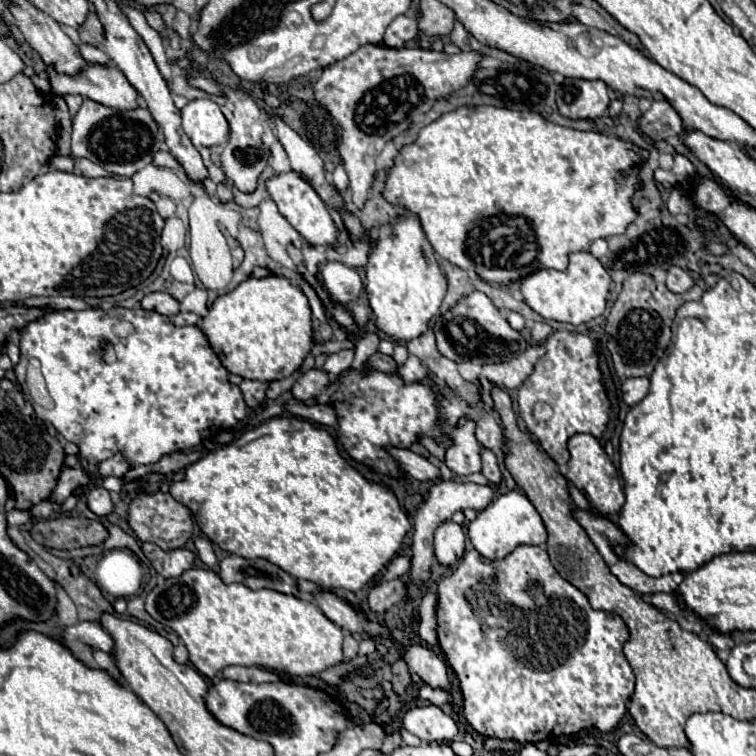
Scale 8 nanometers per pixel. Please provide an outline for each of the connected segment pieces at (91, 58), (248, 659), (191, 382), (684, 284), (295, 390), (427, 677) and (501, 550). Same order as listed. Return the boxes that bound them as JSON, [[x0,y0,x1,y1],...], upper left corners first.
[[79,44,109,66],[145,568,343,678],[19,308,247,466],[667,266,695,294],[291,370,329,402],[405,644,453,702],[467,490,547,560]]

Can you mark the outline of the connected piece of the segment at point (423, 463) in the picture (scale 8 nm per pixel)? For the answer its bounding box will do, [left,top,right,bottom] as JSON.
[391,450,441,482]

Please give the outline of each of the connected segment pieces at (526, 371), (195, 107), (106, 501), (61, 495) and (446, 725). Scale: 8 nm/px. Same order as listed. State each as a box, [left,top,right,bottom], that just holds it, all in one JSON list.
[[482,344,545,388],[181,100,229,148],[87,486,113,516],[51,466,91,502],[403,704,457,742]]

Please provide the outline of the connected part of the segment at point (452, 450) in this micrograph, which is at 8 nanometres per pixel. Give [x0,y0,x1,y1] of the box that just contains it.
[445,422,481,476]

